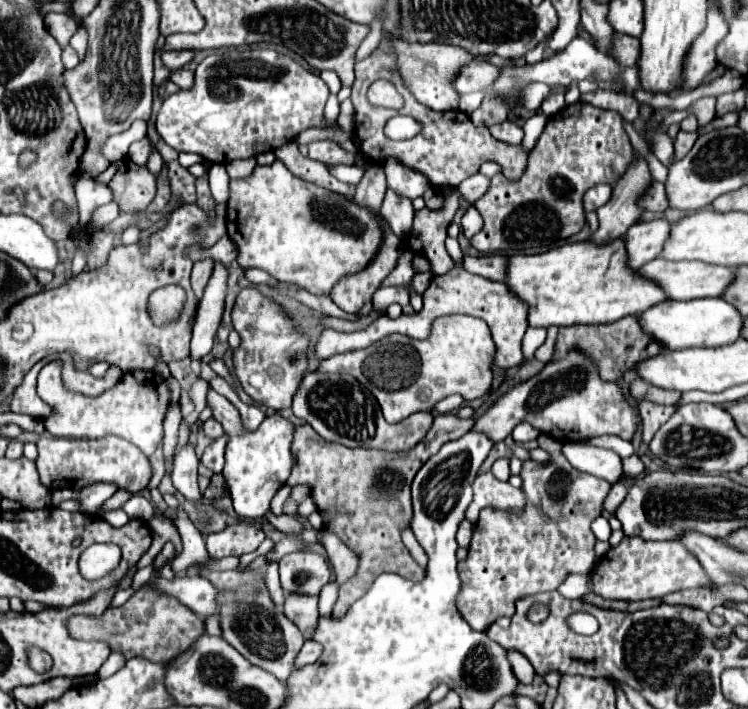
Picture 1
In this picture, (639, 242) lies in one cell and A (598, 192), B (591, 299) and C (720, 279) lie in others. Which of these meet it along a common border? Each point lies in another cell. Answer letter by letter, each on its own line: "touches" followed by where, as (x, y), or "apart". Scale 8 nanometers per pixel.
A: apart
B: touches (626, 257)
C: touches (648, 261)

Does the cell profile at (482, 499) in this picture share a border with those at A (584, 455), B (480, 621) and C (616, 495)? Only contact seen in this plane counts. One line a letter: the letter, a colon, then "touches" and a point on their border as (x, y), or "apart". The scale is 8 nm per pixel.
A: apart
B: touches (504, 509)
C: apart

